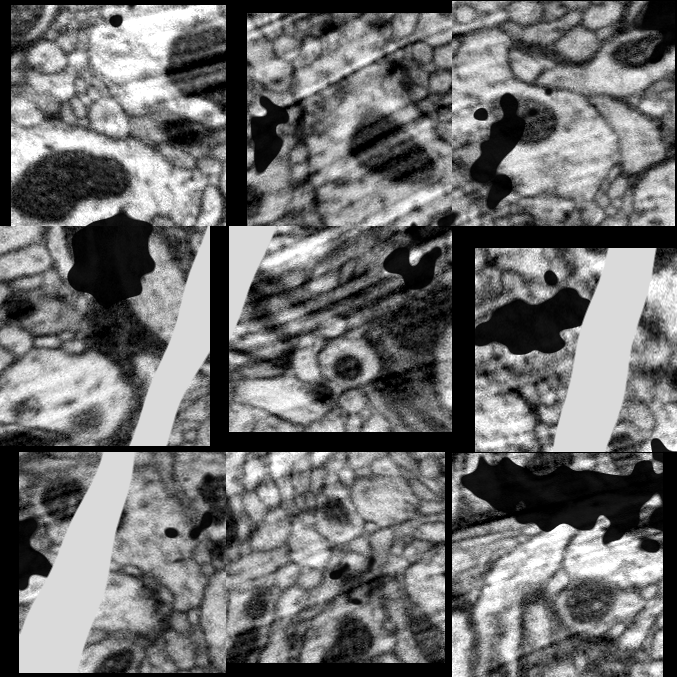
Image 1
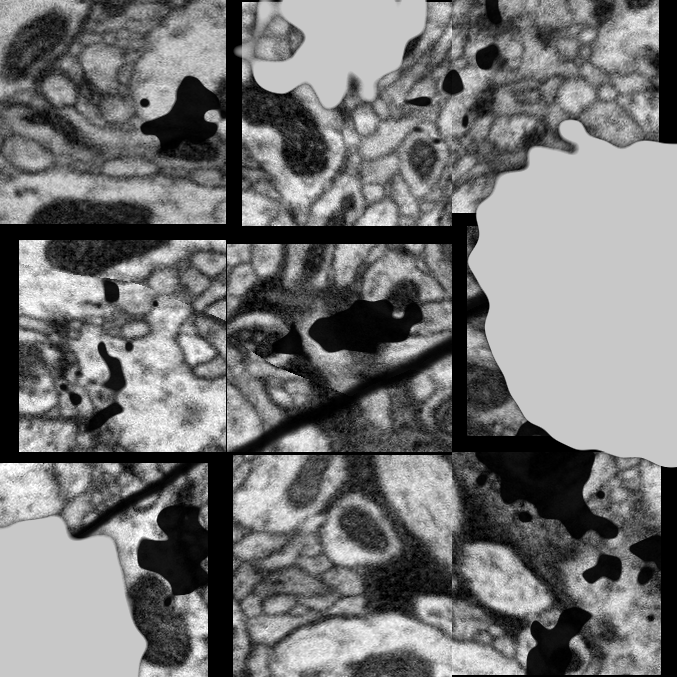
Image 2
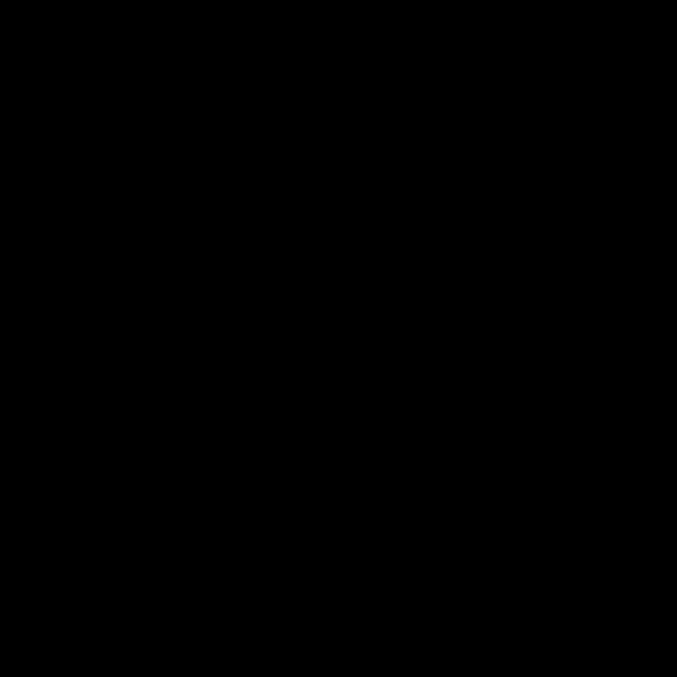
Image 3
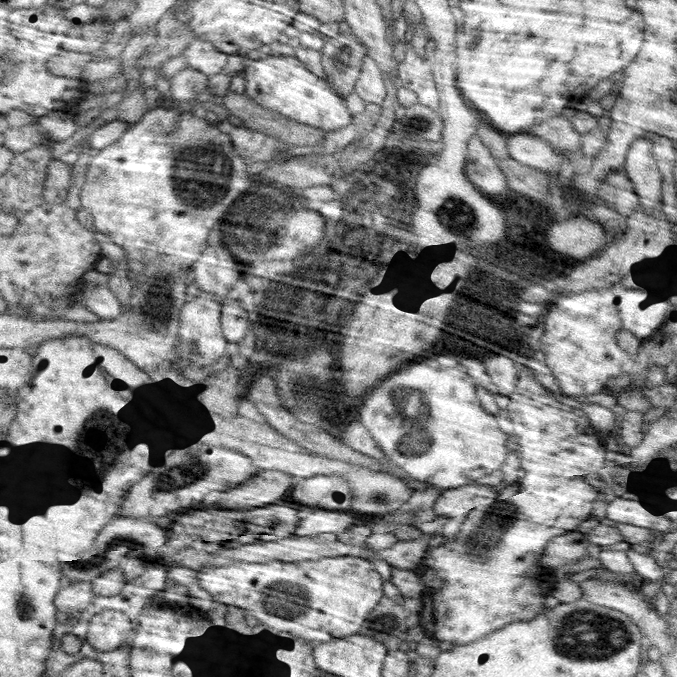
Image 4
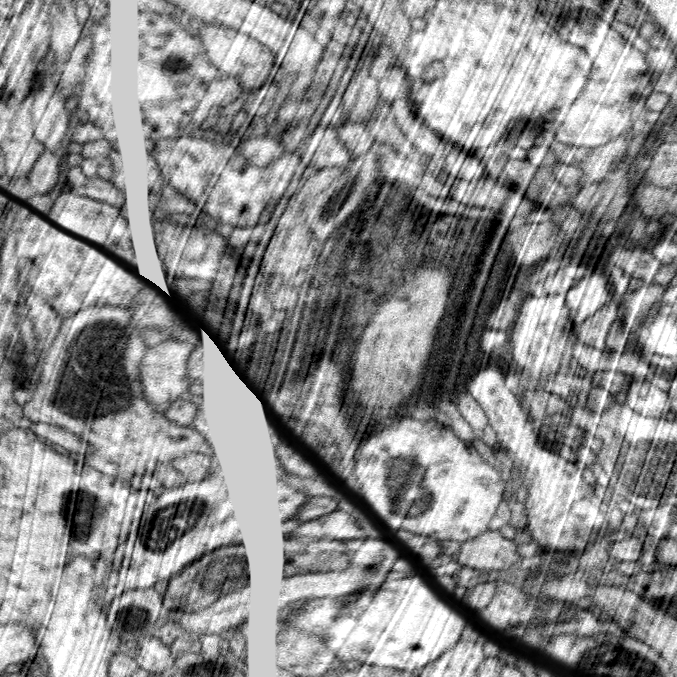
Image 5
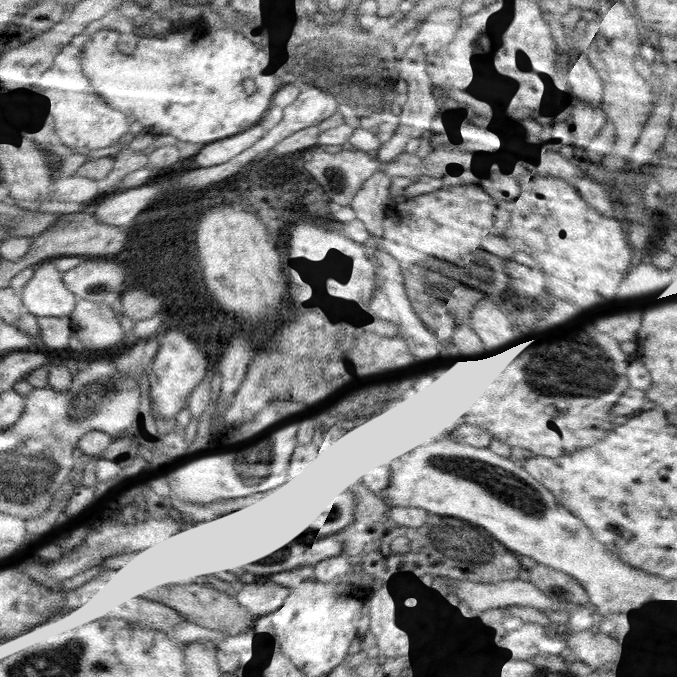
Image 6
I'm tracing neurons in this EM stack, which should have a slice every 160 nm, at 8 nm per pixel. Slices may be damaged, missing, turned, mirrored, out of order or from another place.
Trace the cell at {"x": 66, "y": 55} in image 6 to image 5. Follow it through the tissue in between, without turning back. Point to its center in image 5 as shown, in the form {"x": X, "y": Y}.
{"x": 602, "y": 114}

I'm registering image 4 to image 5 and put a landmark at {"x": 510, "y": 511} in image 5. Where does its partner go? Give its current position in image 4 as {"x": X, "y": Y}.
{"x": 513, "y": 475}

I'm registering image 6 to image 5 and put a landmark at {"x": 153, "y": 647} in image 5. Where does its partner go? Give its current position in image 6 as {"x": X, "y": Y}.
{"x": 536, "y": 620}

